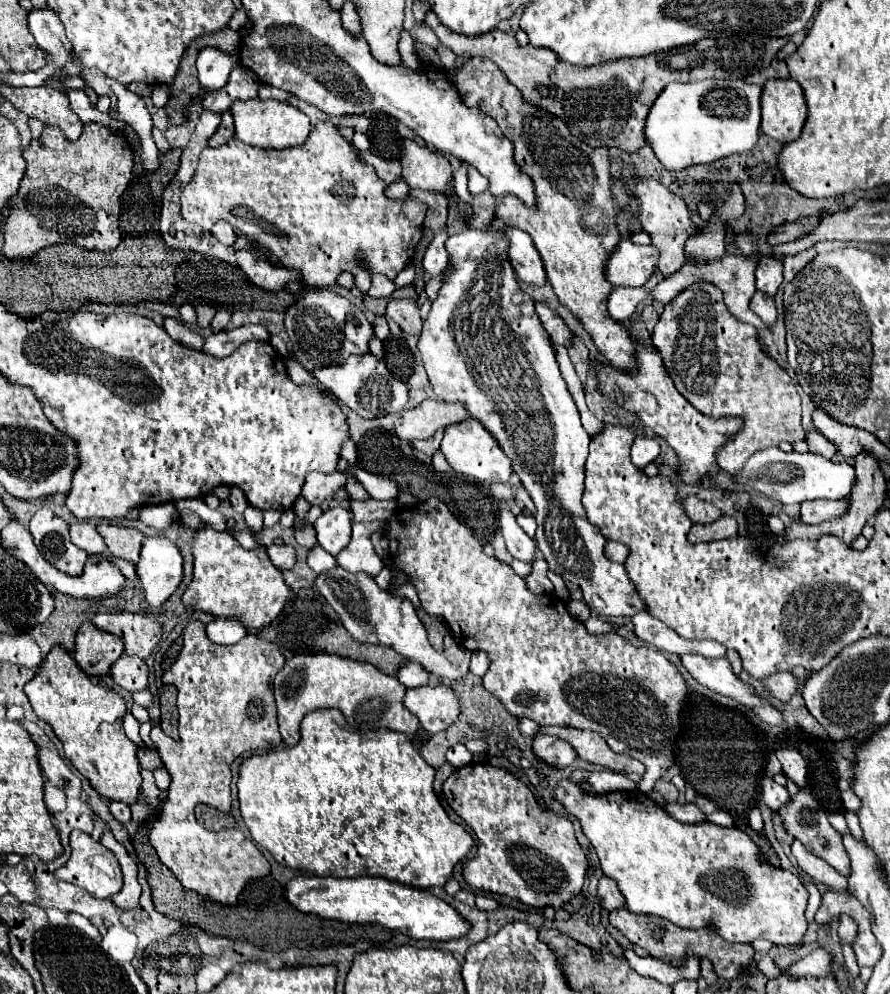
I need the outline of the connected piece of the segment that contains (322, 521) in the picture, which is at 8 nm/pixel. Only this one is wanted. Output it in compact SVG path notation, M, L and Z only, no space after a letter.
M344 506L326 508L324 514L314 522L314 528L318 544L332 556L338 556L350 544L350 512Z

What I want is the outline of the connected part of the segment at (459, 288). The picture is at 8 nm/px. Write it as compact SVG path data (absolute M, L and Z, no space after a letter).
M494 224L484 230L470 230L448 238L446 250L450 266L444 272L442 288L438 298L432 302L430 316L424 320L418 338L418 352L436 396L446 402L464 402L470 414L492 432L504 454L512 460L514 472L518 472L536 504L538 530L534 540L550 570L566 582L578 584L584 592L586 604L594 608L594 612L602 616L634 616L644 610L644 602L640 602L632 582L628 582L624 566L614 564L604 556L604 544L608 538L596 524L588 522L582 506L584 462L588 458L590 436L582 428L578 406L560 374L556 350L536 314L536 302L518 286L516 272L508 258L508 244L504 226L496 228Z

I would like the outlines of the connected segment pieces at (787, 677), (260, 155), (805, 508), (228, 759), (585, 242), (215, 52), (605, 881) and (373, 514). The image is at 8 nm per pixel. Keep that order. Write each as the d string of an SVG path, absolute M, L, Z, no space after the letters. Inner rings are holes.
M780 672L780 674L774 674L772 678L766 678L762 680L766 684L766 688L770 690L770 694L774 698L780 698L782 702L788 702L800 688L802 680L796 678L792 672Z
M312 130L304 146L264 152L256 150L238 138L218 146L204 148L200 154L198 168L184 188L182 200L182 216L208 230L216 220L228 220L236 230L244 232L258 240L260 232L268 236L278 236L282 232L286 242L290 244L290 268L306 270L304 252L314 252L314 274L306 274L308 286L330 286L336 282L340 272L352 272L356 278L356 288L368 292L372 274L386 274L390 280L398 276L402 268L406 268L414 256L416 244L422 238L422 222L428 206L416 202L412 198L392 200L384 192L388 184L378 178L376 170L368 166L340 132L336 130ZM358 254L364 254L364 266L358 262Z
M806 502L800 508L800 518L804 524L820 524L832 518L840 518L848 512L850 502Z
M190 620L184 628L184 648L162 676L166 684L176 684L178 688L180 740L178 746L163 746L160 722L150 733L172 782L160 814L154 816L148 840L162 864L174 872L184 888L222 904L236 904L244 884L252 878L268 876L270 864L242 832L204 830L194 818L194 808L196 804L208 804L228 814L232 802L230 764L244 752L282 744L272 680L284 662L286 658L270 640L248 634L234 646L222 646L206 636L204 622Z
M472 58L464 64L462 98L464 104L490 114L498 122L504 136L514 142L516 162L536 186L540 202L536 210L528 210L518 198L508 196L498 202L496 218L530 234L558 300L576 316L610 366L630 376L636 374L636 348L630 328L612 320L606 306L614 288L606 278L606 262L620 242L608 148L592 148L576 140L556 116L526 104L522 92L486 58Z
M204 48L198 54L198 78L202 88L206 90L220 90L226 82L230 72L238 66L238 54L222 52L218 48Z
M602 876L598 882L598 900L600 900L602 908L606 908L606 910L616 910L616 908L624 906L624 896L622 896L618 884L608 876Z
M370 498L366 502L352 500L350 506L352 506L352 514L354 514L356 522L388 520L398 512L398 502L396 500L386 500L386 502L380 502L380 500L374 500L374 498Z

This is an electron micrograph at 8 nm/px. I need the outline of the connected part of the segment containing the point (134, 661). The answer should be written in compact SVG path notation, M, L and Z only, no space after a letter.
M124 654L112 666L112 678L128 692L142 692L150 688L150 668L144 658L136 654Z

